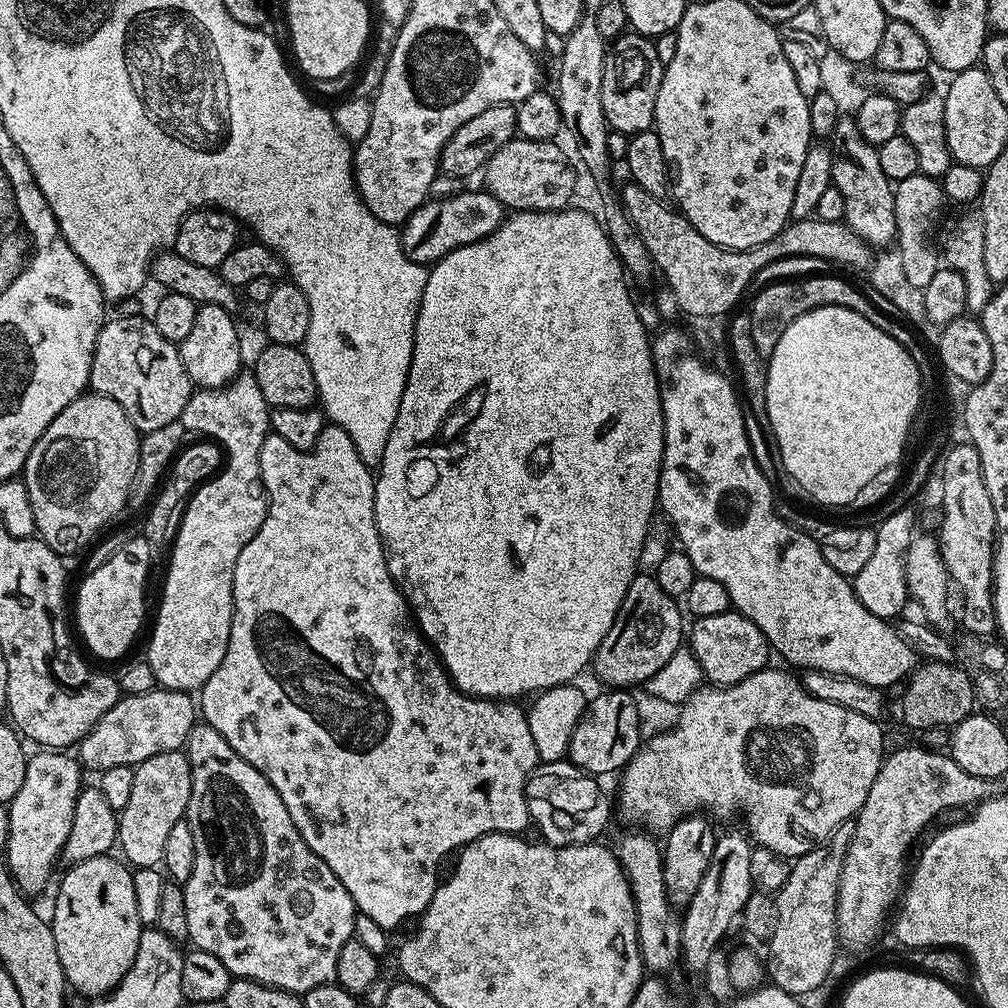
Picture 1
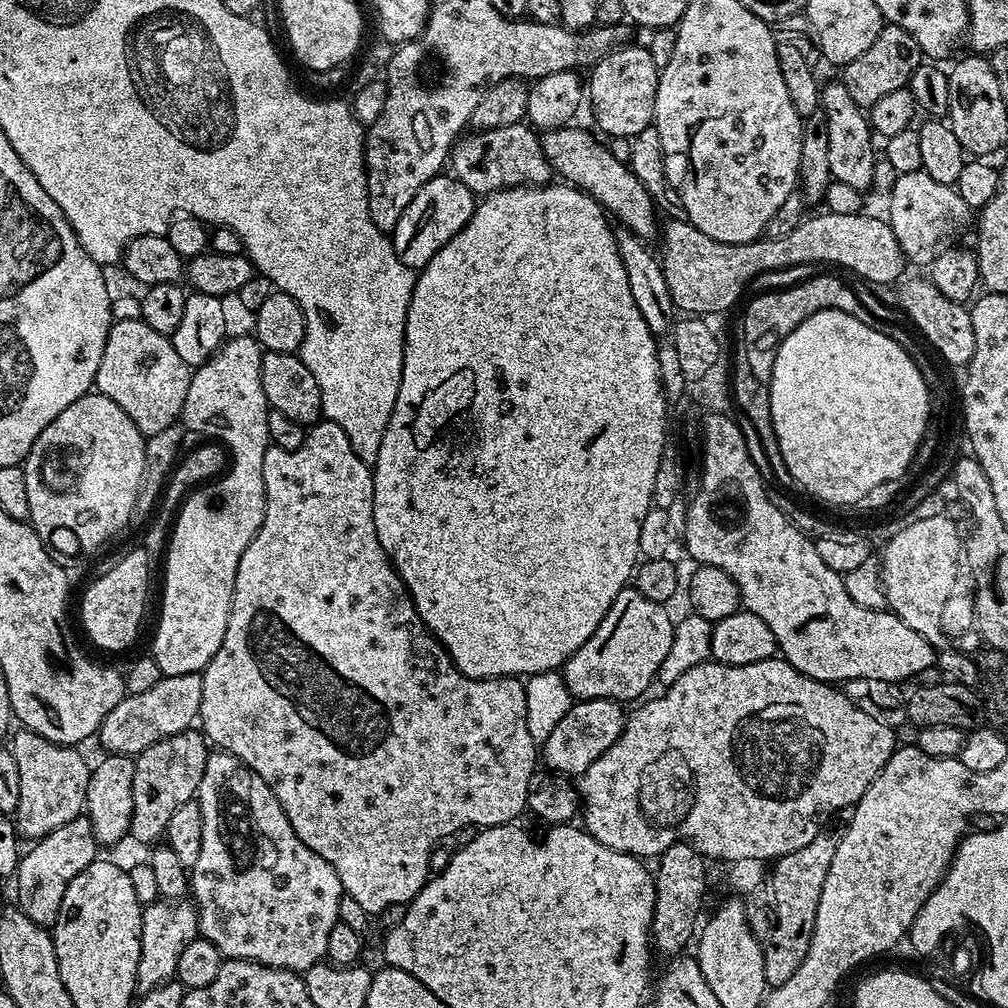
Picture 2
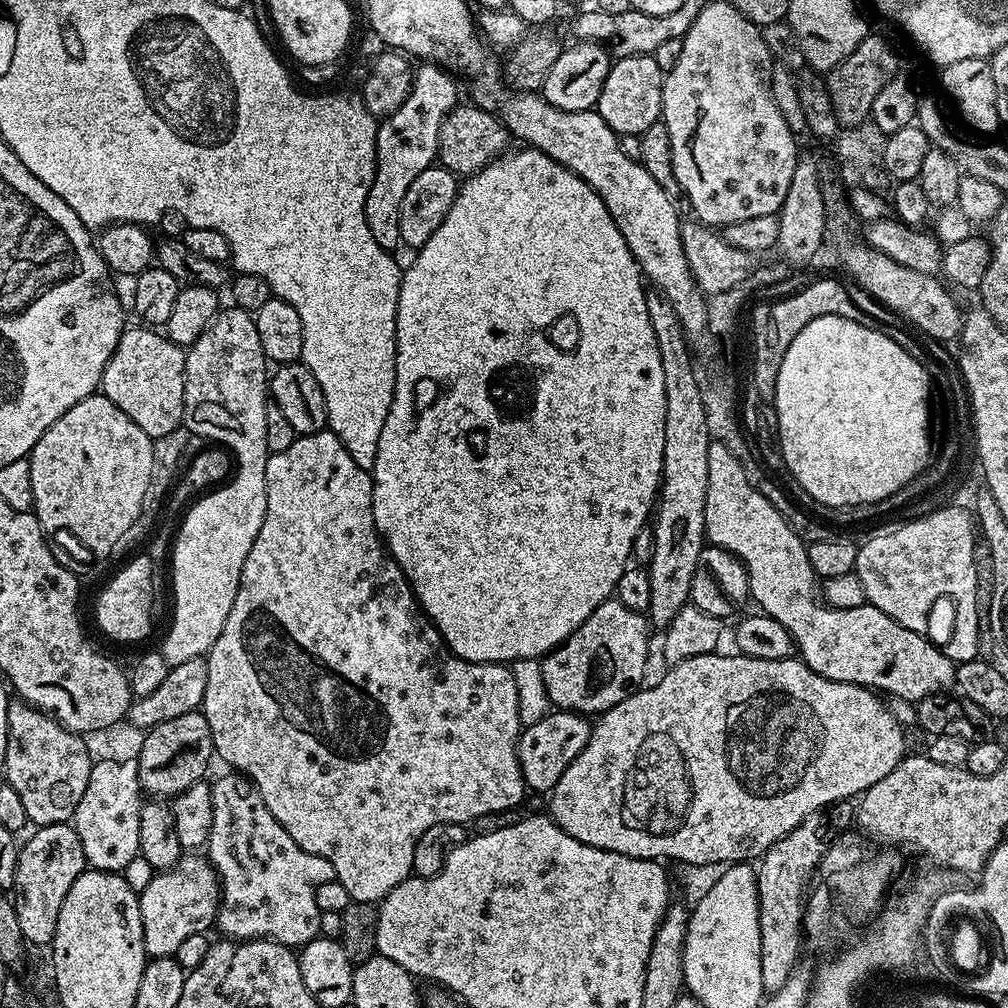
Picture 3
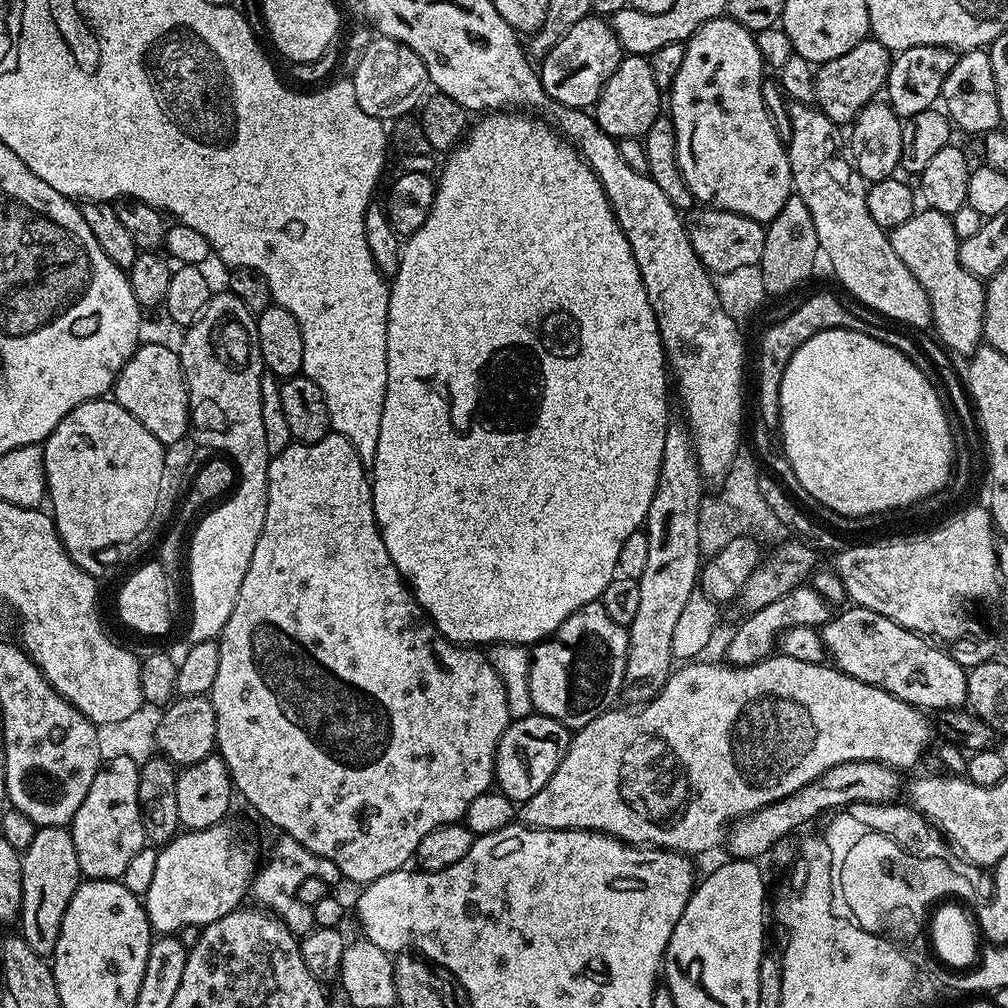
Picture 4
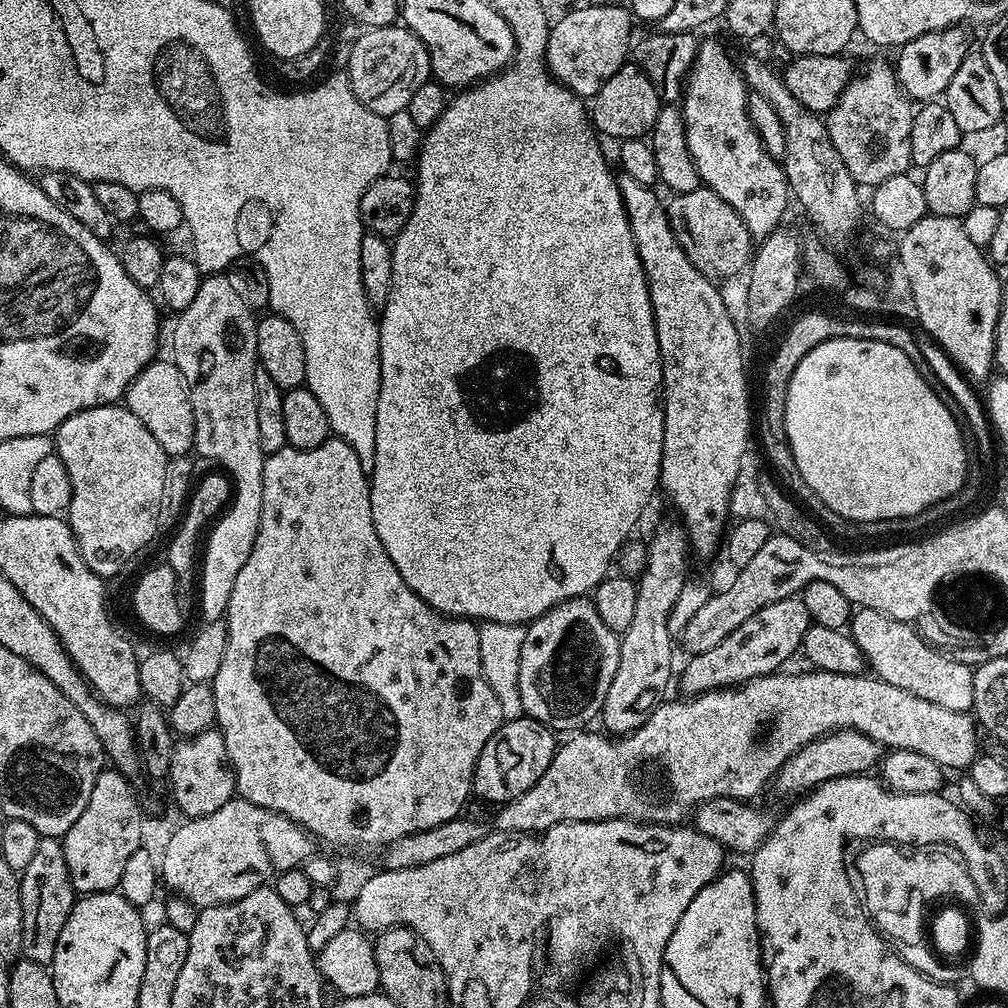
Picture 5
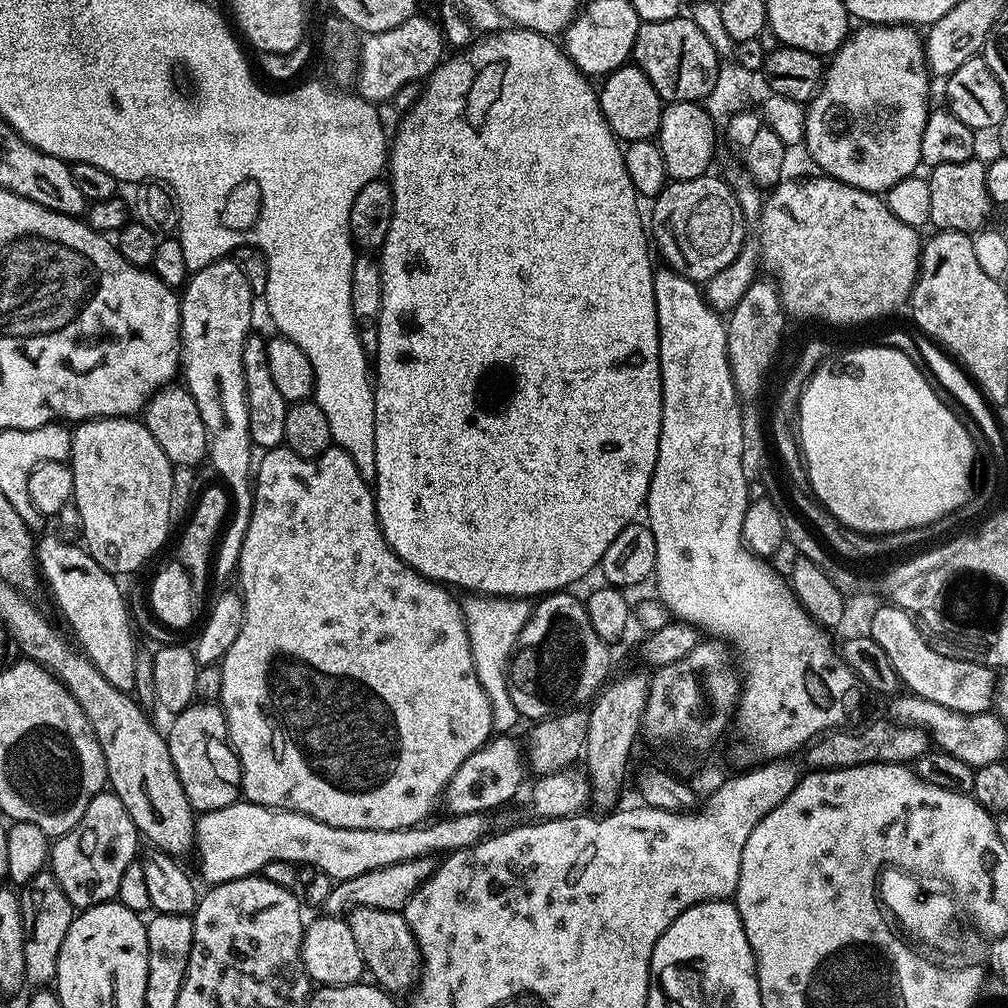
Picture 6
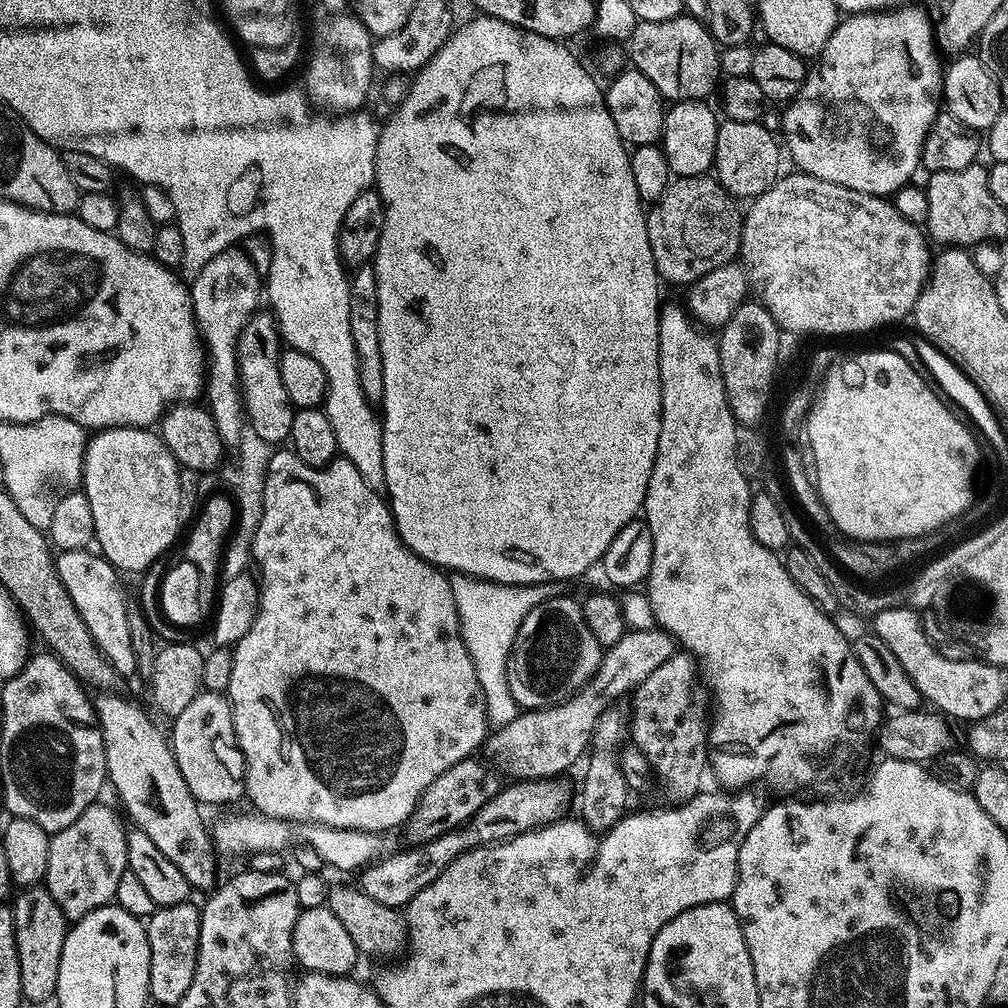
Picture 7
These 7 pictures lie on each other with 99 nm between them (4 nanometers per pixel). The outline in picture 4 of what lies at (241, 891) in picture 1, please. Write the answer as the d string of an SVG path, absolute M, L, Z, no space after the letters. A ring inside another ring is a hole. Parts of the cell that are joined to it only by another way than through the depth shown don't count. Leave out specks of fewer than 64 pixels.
M281 835L279 839L280 841L273 846L268 861L265 864L263 861L259 865L256 875L252 877L250 896L251 899L257 900L253 901L261 909L271 912L277 920L281 920L296 937L303 938L313 931L314 914L311 907L304 905L296 897L299 886L311 876L320 878L329 886L335 886L336 883L341 883L342 877L338 866L334 866L334 862L306 850L306 846L302 846L294 838Z

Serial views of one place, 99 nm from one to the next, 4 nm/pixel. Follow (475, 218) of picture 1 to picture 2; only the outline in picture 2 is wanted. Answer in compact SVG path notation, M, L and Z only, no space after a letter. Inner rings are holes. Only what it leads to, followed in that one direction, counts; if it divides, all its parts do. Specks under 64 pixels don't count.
M441 174L430 178L410 198L410 206L402 210L402 218L398 218L398 226L390 234L390 239L398 258L408 268L419 270L424 268L470 222L478 200L472 191L456 179L452 174Z

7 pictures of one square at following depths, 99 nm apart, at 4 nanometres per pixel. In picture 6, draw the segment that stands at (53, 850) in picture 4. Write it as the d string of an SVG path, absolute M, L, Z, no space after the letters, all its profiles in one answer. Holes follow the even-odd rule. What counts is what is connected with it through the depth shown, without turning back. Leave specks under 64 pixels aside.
M41 870L23 889L22 904L25 909L36 908L36 917L30 920L24 938L24 978L32 986L48 986L56 979L58 970L58 950L70 930L74 909L70 898L60 888L51 871Z

